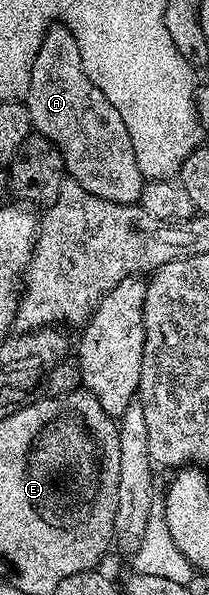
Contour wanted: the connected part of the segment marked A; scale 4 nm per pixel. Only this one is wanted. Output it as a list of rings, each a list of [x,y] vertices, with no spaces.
[[[55,23],[47,29],[40,43],[40,51],[36,51],[36,59],[32,63],[30,86],[24,103],[30,112],[31,126],[58,148],[66,164],[67,174],[77,185],[84,187],[84,191],[100,199],[120,203],[123,207],[141,202],[144,178],[140,171],[140,163],[136,163],[136,151],[132,147],[128,127],[124,127],[120,111],[116,111],[116,107],[112,107],[112,103],[104,99],[104,91],[100,91],[100,87],[96,87],[92,79],[88,79],[84,63],[80,59],[80,47],[66,25]]]

